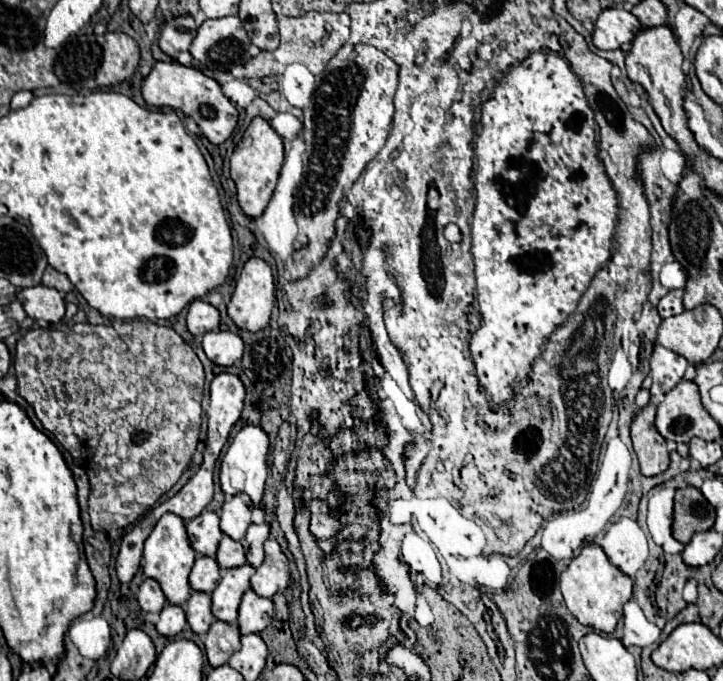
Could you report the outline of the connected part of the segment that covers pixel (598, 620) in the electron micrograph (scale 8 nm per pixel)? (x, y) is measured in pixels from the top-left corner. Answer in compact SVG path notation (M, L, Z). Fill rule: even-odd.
M587 545L561 573L561 593L567 609L581 621L581 625L593 627L601 633L613 633L623 613L623 605L631 599L633 581L621 573L603 553L599 545Z

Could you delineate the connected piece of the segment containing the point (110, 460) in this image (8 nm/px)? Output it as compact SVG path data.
M129 321L123 325L77 325L77 341L69 341L63 331L57 329L31 329L25 333L25 341L17 341L15 351L15 375L17 375L17 393L33 407L37 419L41 425L55 435L55 439L67 449L75 461L87 471L89 483L91 483L91 495L89 495L89 515L91 525L97 531L111 531L121 529L125 525L135 523L145 511L149 511L161 495L165 495L181 477L183 469L191 461L191 455L195 453L197 441L199 441L199 427L201 427L201 399L203 399L203 385L205 385L205 373L199 357L195 351L171 329L161 327L155 323L145 321Z

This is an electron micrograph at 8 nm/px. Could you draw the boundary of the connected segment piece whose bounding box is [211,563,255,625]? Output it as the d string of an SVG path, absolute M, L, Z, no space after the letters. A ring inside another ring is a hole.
M241 565L221 573L221 581L211 595L211 613L229 625L237 623L237 607L243 593L249 589L249 579L255 573L251 565Z

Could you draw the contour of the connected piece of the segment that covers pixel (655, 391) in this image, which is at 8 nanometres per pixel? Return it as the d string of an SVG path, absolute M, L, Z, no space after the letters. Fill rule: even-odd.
M655 345L649 365L651 365L651 379L653 379L651 395L659 397L671 391L683 379L683 373L689 363L685 357L673 353L671 349Z

